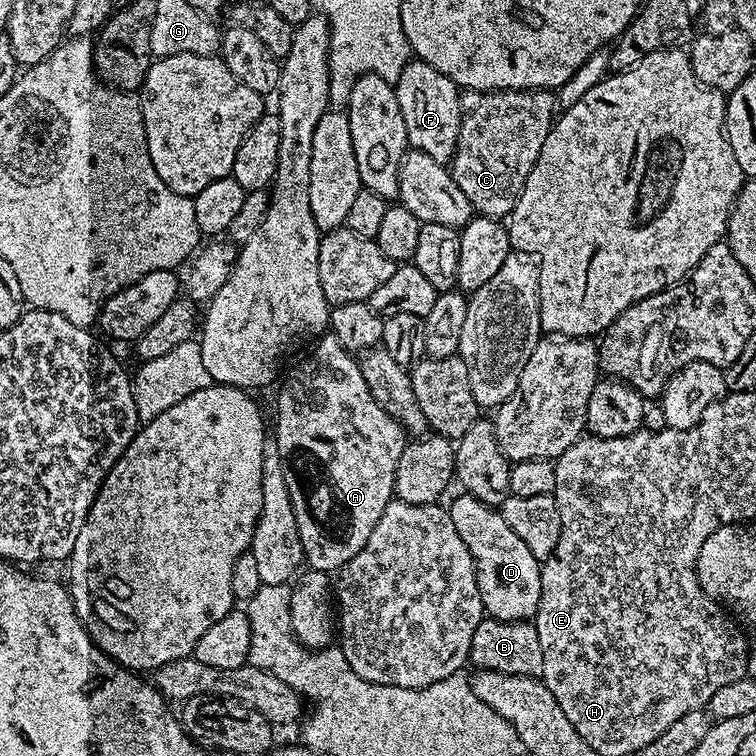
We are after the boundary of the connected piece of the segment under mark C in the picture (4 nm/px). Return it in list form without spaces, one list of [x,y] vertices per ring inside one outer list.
[[[507,88],[505,92],[460,93],[460,129],[450,171],[458,190],[466,194],[473,213],[503,221],[511,216],[526,178],[558,116],[555,91]]]

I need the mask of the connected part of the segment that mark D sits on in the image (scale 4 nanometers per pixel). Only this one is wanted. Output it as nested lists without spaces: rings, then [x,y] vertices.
[[[460,494],[448,508],[466,550],[470,550],[476,567],[476,581],[484,611],[493,620],[518,620],[528,622],[535,617],[542,598],[541,561],[530,554],[530,549],[504,520],[503,511],[478,502],[473,496]]]

